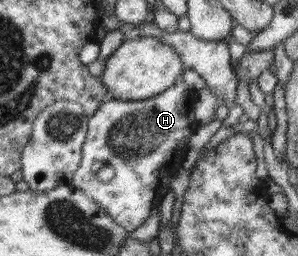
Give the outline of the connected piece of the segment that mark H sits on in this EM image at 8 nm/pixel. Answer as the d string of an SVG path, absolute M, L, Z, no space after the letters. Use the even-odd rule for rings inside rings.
M182 79L166 91L143 100L113 99L104 103L89 117L87 134L81 149L81 162L69 183L74 189L92 198L106 213L122 224L129 232L140 227L157 202L170 191L171 178L182 168L181 161L194 133L194 104L198 90L193 90ZM102 161L114 169L114 177L108 181L100 180L92 172L92 164Z

